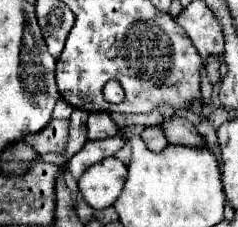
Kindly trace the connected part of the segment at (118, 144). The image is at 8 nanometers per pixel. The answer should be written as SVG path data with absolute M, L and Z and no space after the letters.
M112 136L112 138L104 138L104 140L86 142L86 146L66 164L66 168L78 180L88 166L92 166L98 160L104 160L108 156L114 156L124 144L126 144L126 140L122 136Z

